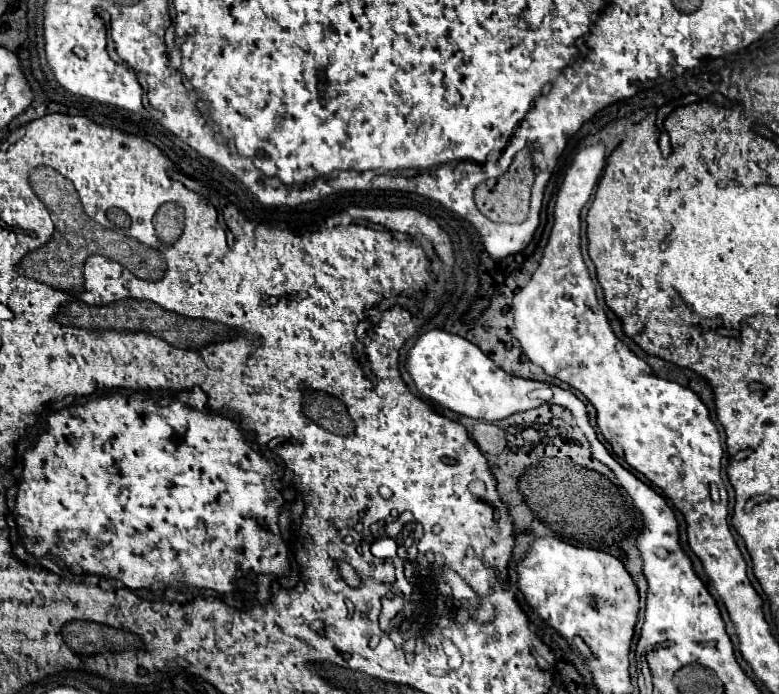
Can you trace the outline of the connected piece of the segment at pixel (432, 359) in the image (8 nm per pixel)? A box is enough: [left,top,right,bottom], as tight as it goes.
[407,330,543,422]

